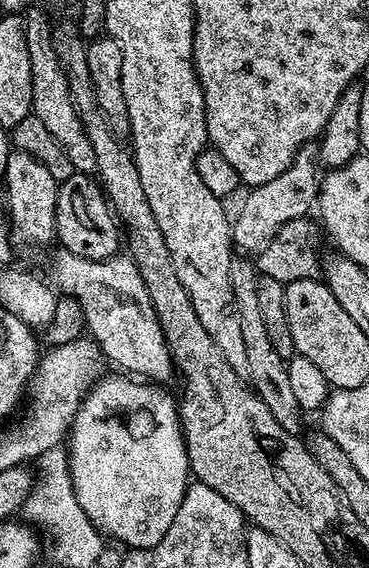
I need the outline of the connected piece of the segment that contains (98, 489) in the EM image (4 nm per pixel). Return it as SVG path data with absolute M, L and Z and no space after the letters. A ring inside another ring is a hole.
M123 372L114 373L108 378L100 377L95 385L88 390L87 395L83 397L82 404L79 405L79 411L69 431L69 469L77 500L85 508L85 512L91 518L92 524L99 529L100 534L108 539L116 538L117 541L124 542L124 547L133 550L148 550L150 546L156 546L161 540L161 536L165 536L165 532L169 532L169 524L173 524L173 516L177 516L177 508L181 508L181 500L189 485L191 465L187 455L187 445L183 439L183 430L179 427L179 404L176 395L174 393L171 395L169 391L162 390L159 386L151 386L155 384L138 386L135 383L138 381L134 377Z

